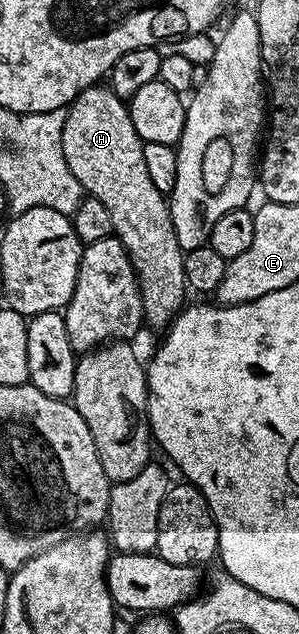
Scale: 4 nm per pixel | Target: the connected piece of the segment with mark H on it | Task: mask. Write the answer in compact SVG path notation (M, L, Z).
M110 86L87 88L76 100L71 101L66 109L64 130L61 134L65 160L73 177L82 186L87 196L100 200L109 210L111 231L125 246L129 258L133 262L135 277L141 290L141 306L146 327L163 330L175 319L177 313L183 311L189 289L185 282L184 250L177 242L177 234L173 230L173 218L168 197L153 181L149 179L149 169L145 166L143 140L133 126L131 109Z

